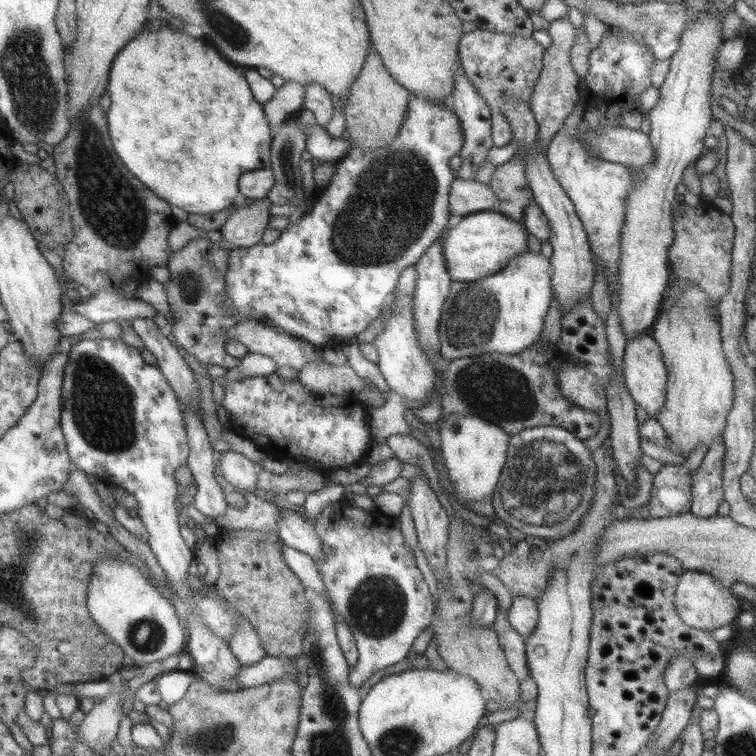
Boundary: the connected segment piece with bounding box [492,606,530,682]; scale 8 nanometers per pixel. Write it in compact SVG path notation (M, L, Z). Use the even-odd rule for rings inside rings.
M499 606L498 614L496 614L496 620L492 627L504 649L509 667L515 672L521 682L521 680L530 676L525 651L526 640L517 630L512 628L507 614L504 614Z

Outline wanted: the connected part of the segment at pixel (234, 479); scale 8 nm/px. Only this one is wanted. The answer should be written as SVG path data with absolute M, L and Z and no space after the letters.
M226 451L220 453L222 475L238 490L256 492L256 479L262 468L259 463L248 459L242 453Z

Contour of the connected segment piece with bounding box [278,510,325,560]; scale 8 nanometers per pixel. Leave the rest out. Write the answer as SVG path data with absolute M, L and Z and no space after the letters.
M284 510L285 516L279 522L279 536L284 545L309 554L313 559L323 560L325 552L320 535L310 521L298 513Z

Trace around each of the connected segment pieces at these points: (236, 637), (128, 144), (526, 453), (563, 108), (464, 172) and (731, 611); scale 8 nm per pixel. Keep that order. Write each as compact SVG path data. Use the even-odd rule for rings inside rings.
M241 613L238 616L238 621L239 625L229 640L230 650L242 665L258 662L267 655L258 633Z
M147 21L143 31L116 55L112 63L107 91L111 98L111 107L107 112L110 138L114 142L114 148L120 156L120 160L154 194L158 194L172 206L183 208L189 214L208 214L210 216L214 212L220 212L220 210L238 203L241 199L239 178L248 171L271 168L271 143L274 131L266 118L264 104L254 98L249 82L244 76L244 68L224 58L205 37L196 39L171 28L168 23L151 24Z
M537 426L511 435L507 461L494 488L492 505L499 522L530 536L558 540L582 524L596 489L593 452L575 434L558 426Z
M568 15L551 22L547 30L552 44L545 48L543 69L536 81L530 106L532 114L538 122L538 139L540 139L539 144L543 150L549 148L551 140L563 127L566 117L575 109L575 104L580 98L582 84L571 61L571 50L575 45L575 36L577 36L576 30L577 28L570 22Z
M457 60L458 70L456 73L456 84L453 93L450 96L450 107L456 113L464 133L464 143L460 149L459 156L462 158L462 164L459 170L455 171L455 178L462 180L475 180L477 170L485 163L490 148L493 147L491 136L491 112L484 100L484 97L475 90L475 86L465 76L461 62Z
M685 569L677 584L675 607L680 619L688 626L709 631L729 625L741 613L740 602L730 588L703 570Z

